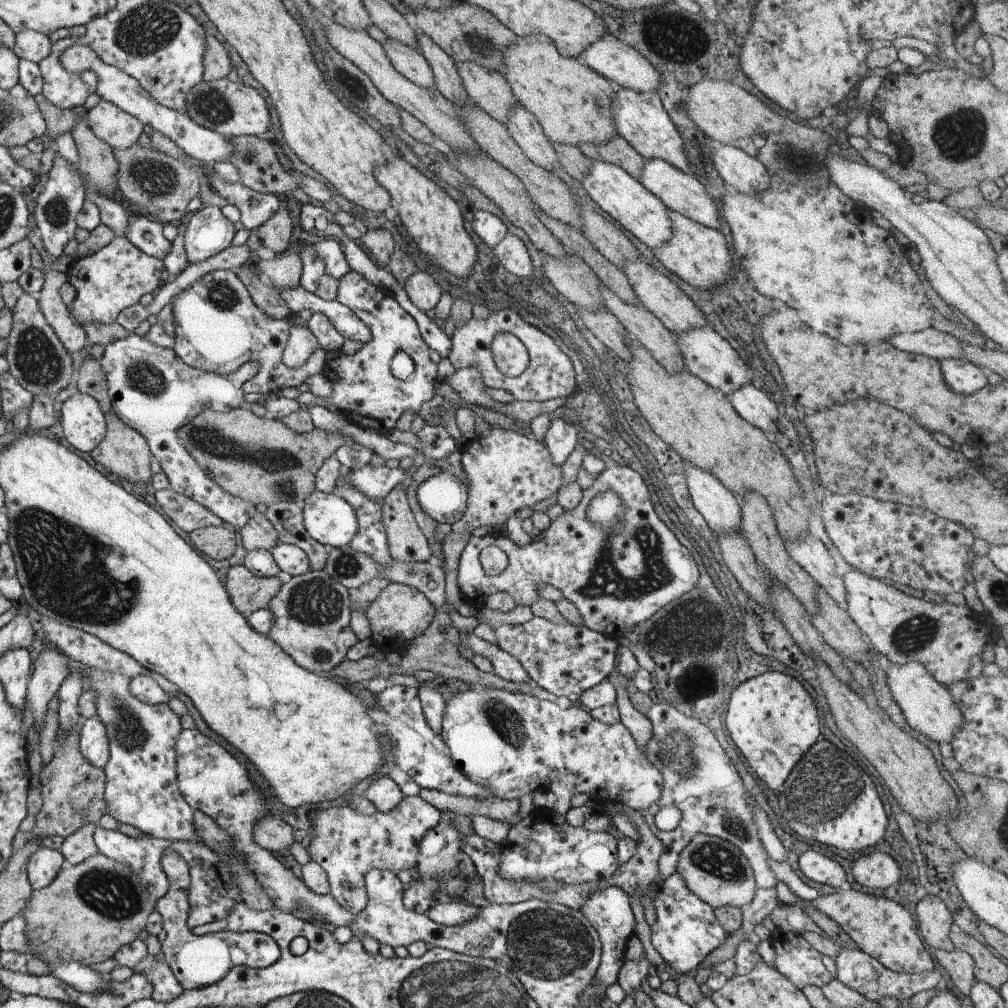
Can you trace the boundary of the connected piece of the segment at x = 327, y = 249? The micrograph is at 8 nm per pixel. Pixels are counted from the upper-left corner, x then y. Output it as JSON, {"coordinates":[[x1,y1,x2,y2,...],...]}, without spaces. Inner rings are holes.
{"coordinates":[[327,238,326,240,317,241,310,239,309,245,304,248,312,247,322,260,325,260,326,272,334,278,342,278,351,268,346,260,343,244,339,238]]}

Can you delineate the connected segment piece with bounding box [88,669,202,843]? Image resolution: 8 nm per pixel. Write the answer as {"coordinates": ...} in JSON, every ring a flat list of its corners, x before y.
{"coordinates":[[90,669,91,689,97,694,97,715,105,724,109,737,109,760,103,766,106,776,104,797,106,800,106,814,112,815,119,823,130,824,141,830,144,835,173,841,200,841,197,836,196,824,192,828,192,808,184,802,176,786,176,744,182,734,180,718,170,710,164,708,164,703,157,705,146,704,138,700,130,692,130,680,121,673,109,673,101,669]]}

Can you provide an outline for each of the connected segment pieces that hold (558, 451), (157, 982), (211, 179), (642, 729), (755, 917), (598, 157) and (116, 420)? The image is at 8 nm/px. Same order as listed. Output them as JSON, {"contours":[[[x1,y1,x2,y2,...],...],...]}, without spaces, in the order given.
{"contours":[[[552,417,543,442,552,462,562,466,577,447,576,429,568,422,565,422,562,417]],[[148,953,132,970,149,978,153,984,151,997,157,1001,174,1000,184,990,176,980,170,965,162,958,158,960,156,955]],[[214,170,208,172,208,182,230,204,238,207,241,222,249,231,257,230,284,205,283,198,272,193,259,193,242,182,229,183,221,179]],[[617,670,612,671,607,680,610,680,615,686,617,692,616,705,619,708,620,722,628,728,634,740,642,750,646,750,646,744,653,737,653,724,651,720,642,713,639,713,629,699,629,693,626,687,618,681]],[[776,888,774,889,757,889,753,901,742,908,743,932,747,934,748,940,758,942,755,934,755,926,761,924,762,920,770,914,774,908,780,904,777,899]],[[620,135,603,145,580,143,578,148,593,162,602,161,619,166,637,181,642,178,646,159]],[[114,412,106,415,108,420,108,430,105,434,105,439,98,446,90,451,90,456,102,464,106,470,113,472,116,476,128,480,135,489,149,489,150,485,150,456,153,455,149,447,149,441,145,439,137,430,130,428,119,416]]]}

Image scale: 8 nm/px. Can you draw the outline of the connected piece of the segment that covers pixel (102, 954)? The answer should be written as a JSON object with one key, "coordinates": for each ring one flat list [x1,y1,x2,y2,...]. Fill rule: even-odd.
{"coordinates":[[98,852,93,857,83,860,80,864,68,865,66,868,63,868,57,878,54,879,48,887,41,888,41,890,34,892,32,898,29,900,28,906,22,910,21,914,23,914,26,920,26,934,28,934,29,948,33,949,33,952,37,953,41,960,48,963,72,961,89,967,92,966,92,964,113,958,114,953,120,950,124,944,128,944,136,939,138,932,140,932,144,926,147,926,146,918,149,918,150,912,154,912,154,906,156,906,154,896,152,896,145,885,141,883,141,878,134,870,128,865,120,864,118,861,112,860,110,857]]}

